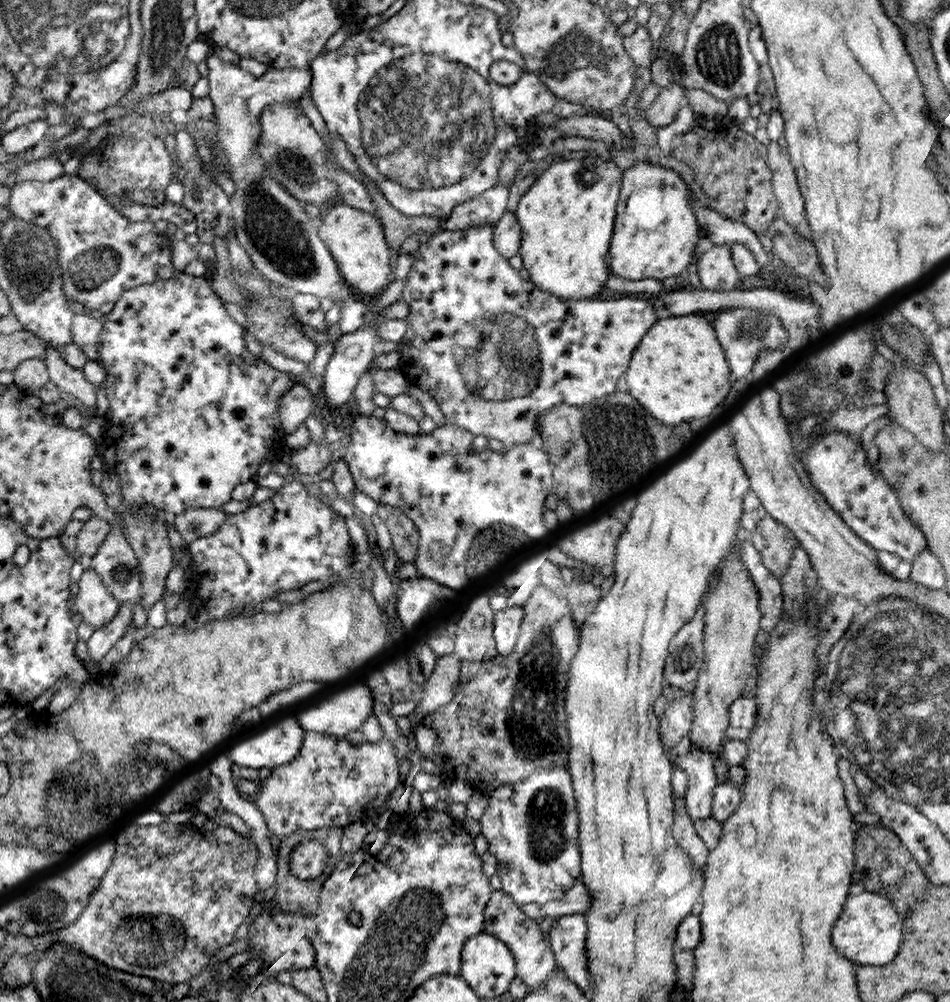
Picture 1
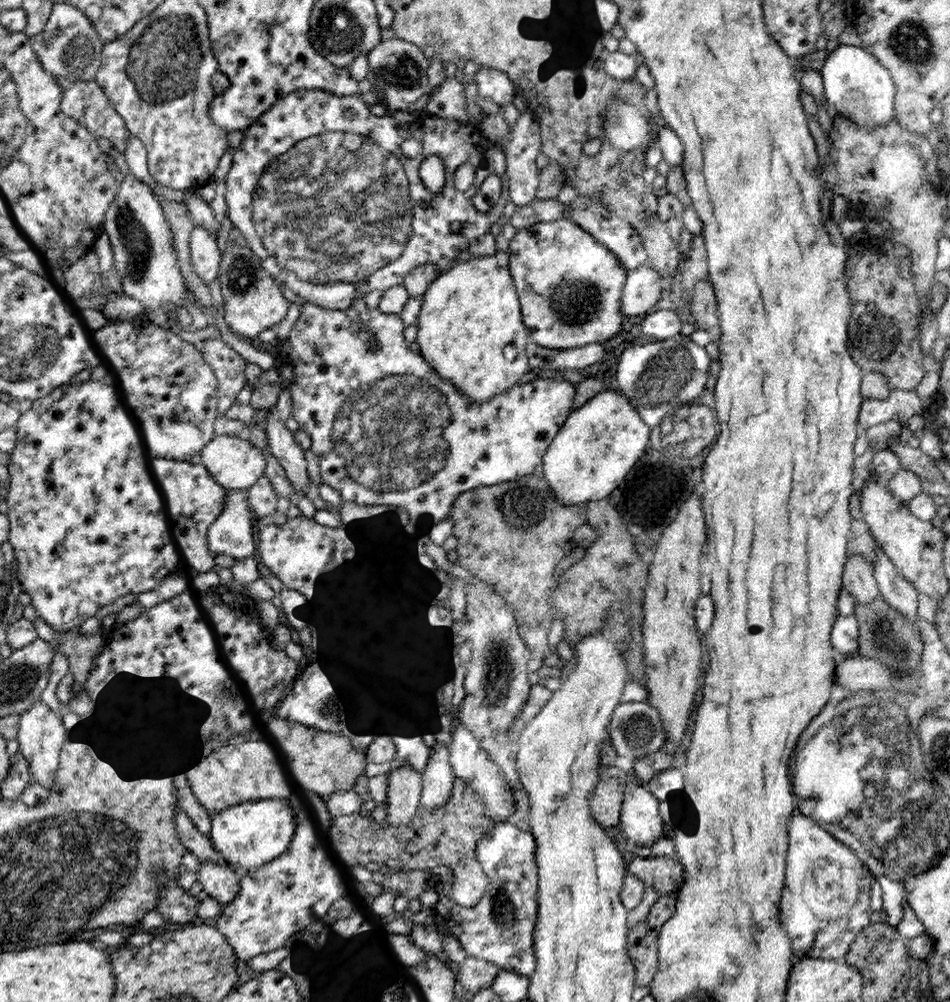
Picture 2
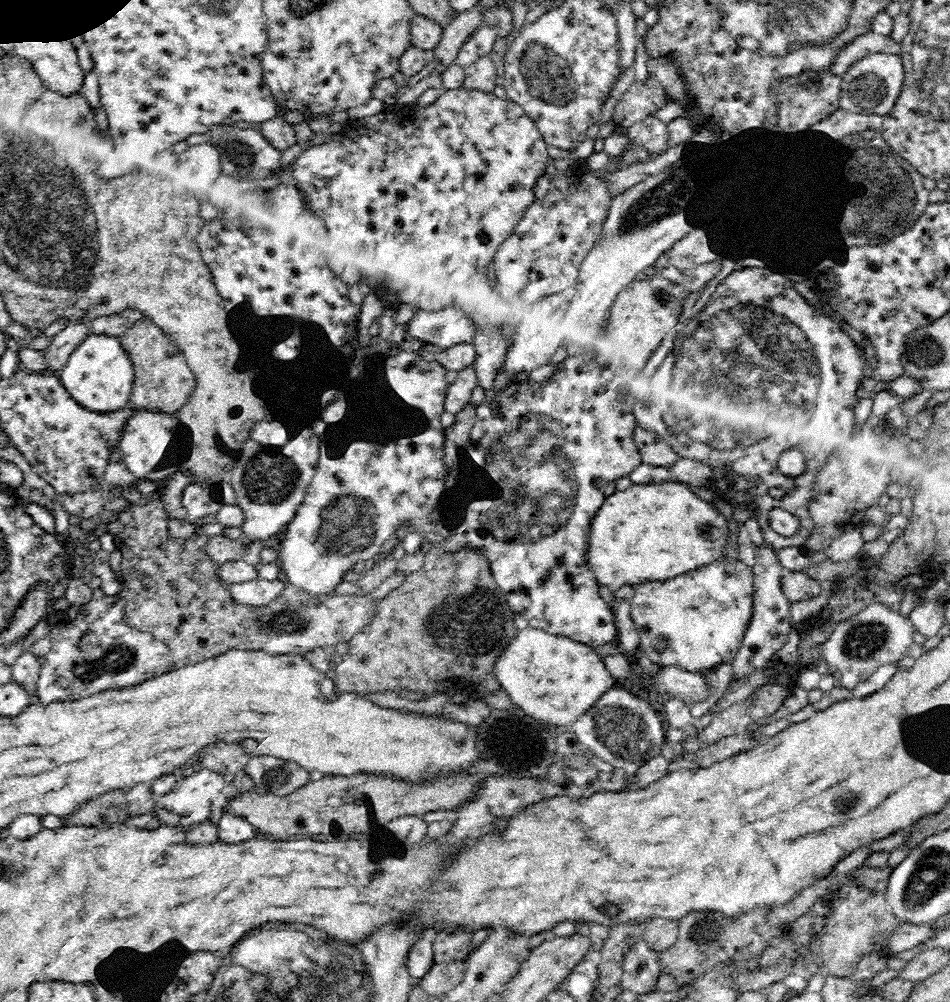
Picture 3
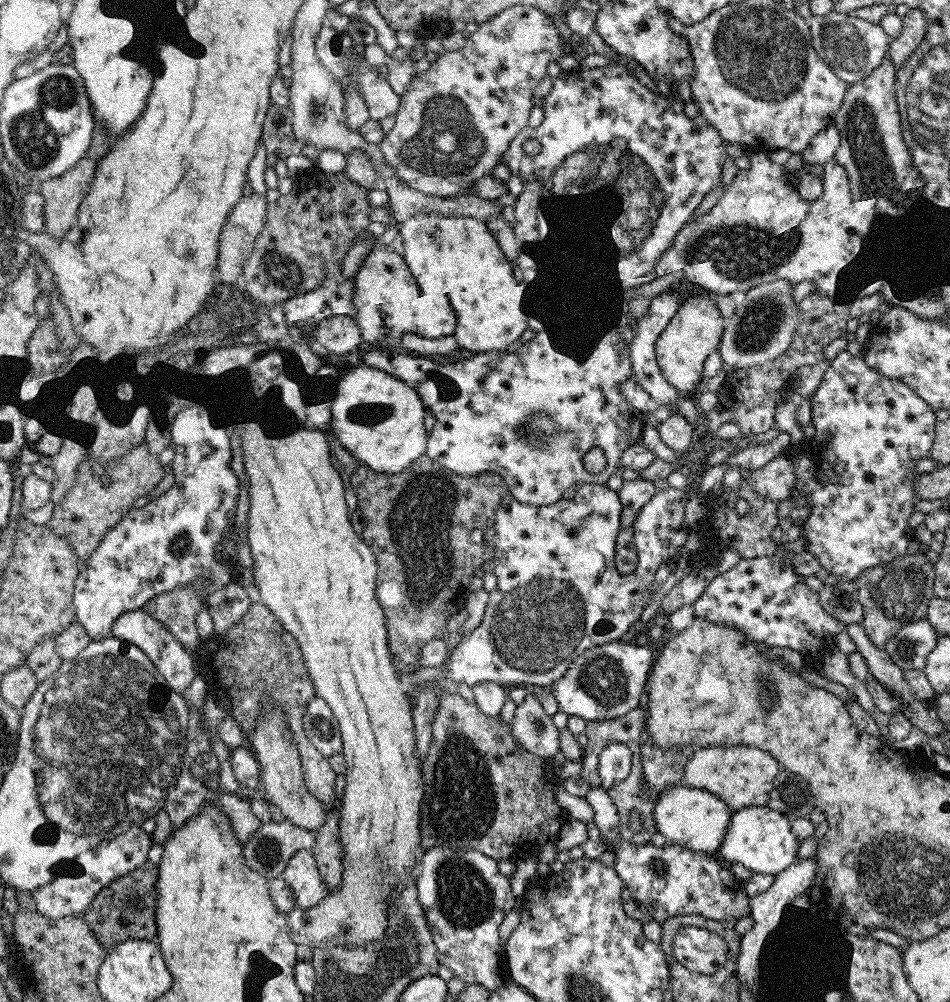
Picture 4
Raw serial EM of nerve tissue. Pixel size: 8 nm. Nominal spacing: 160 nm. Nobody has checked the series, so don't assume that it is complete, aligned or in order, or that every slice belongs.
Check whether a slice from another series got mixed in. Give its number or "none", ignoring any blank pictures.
none

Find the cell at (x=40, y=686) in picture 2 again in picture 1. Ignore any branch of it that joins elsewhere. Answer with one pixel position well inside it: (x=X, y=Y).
(x=115, y=564)

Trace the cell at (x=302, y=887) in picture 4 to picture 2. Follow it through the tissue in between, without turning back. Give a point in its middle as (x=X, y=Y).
(x=639, y=818)

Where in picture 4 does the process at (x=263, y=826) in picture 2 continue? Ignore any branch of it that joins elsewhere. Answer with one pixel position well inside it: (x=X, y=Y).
(x=762, y=839)

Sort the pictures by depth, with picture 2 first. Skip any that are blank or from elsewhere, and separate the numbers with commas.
2, 3, 1, 4

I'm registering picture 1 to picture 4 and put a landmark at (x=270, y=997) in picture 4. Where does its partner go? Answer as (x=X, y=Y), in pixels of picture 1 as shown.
(x=729, y=943)

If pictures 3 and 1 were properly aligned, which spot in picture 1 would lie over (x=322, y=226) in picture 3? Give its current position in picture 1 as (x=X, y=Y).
(x=190, y=521)

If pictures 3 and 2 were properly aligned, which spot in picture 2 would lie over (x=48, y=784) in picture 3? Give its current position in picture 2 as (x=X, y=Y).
(x=611, y=975)

